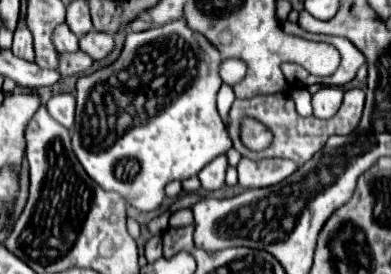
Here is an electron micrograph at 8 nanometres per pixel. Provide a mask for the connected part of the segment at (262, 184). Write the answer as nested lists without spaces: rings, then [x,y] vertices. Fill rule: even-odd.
[[[242,158],[238,164],[238,184],[242,188],[266,188],[282,182],[290,174],[296,172],[296,164],[292,160],[280,160],[280,158],[268,158],[252,162],[248,158]]]

